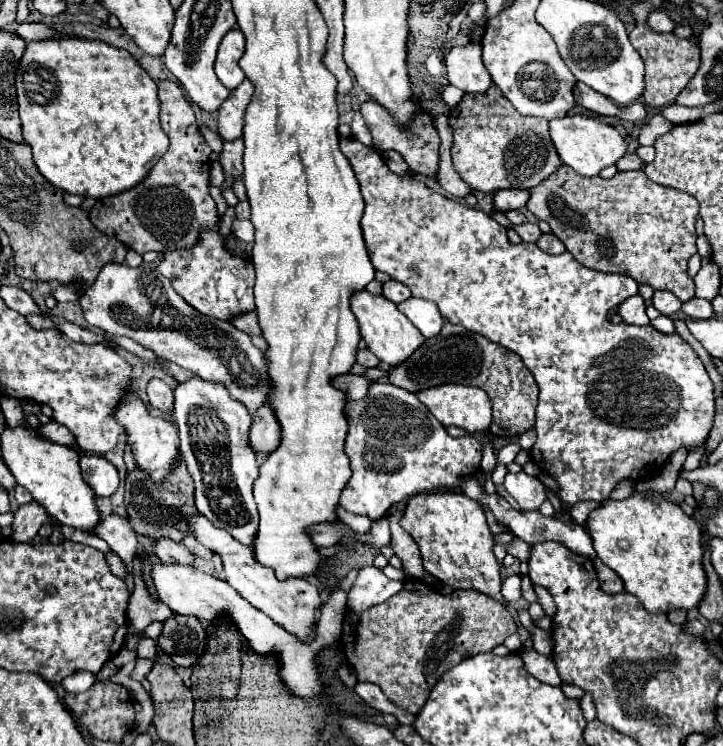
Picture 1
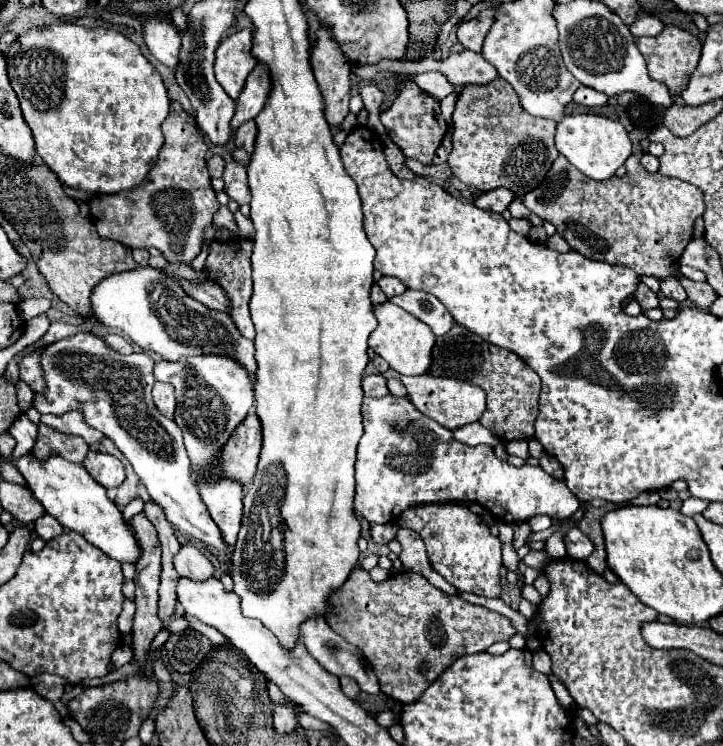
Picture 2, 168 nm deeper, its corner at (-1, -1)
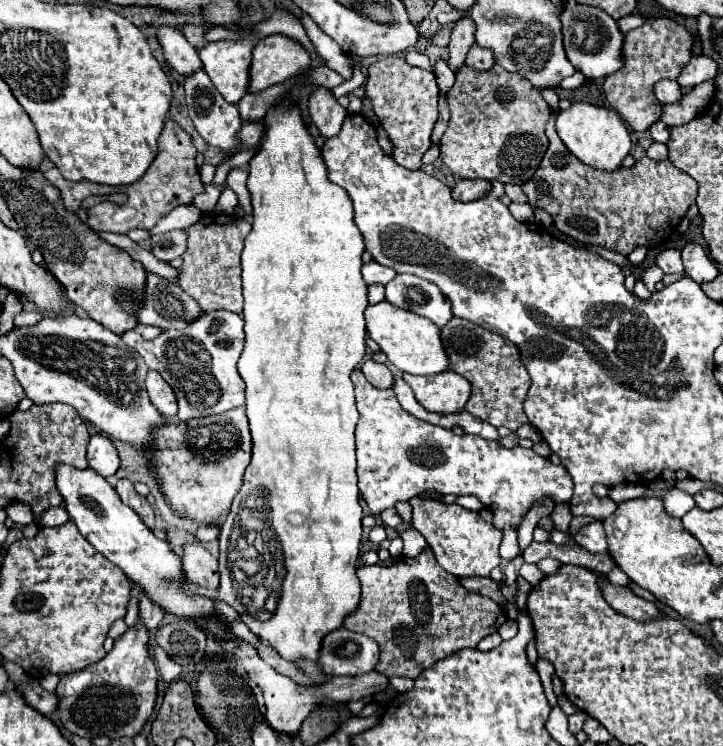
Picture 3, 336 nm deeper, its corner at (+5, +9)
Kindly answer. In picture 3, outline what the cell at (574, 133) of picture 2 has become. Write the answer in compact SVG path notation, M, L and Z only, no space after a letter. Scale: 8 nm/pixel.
M573 102L571 108L559 112L557 134L565 142L569 152L575 154L583 164L605 172L613 172L621 168L625 156L631 150L631 136L621 116L615 110L597 108L585 102Z

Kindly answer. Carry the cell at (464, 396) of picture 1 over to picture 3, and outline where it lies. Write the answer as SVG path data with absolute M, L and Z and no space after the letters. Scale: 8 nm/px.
M453 370L431 376L403 374L403 380L413 388L417 402L425 410L437 414L461 412L471 394L471 384Z

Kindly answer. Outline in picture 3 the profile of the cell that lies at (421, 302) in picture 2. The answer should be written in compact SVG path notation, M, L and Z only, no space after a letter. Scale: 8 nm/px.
M397 274L391 282L387 282L385 300L395 308L429 318L439 328L453 318L449 298L445 298L445 294L441 294L433 282L413 274Z

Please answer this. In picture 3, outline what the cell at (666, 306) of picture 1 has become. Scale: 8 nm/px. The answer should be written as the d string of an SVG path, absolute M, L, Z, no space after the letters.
M663 248L657 254L655 264L665 272L665 274L673 274L673 272L683 272L683 260L681 260L681 250L679 248Z

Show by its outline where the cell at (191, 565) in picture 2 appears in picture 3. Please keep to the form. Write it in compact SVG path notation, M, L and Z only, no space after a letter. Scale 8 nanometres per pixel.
M187 544L183 548L183 570L185 576L201 586L201 588L217 588L219 586L219 568L217 558L203 544Z

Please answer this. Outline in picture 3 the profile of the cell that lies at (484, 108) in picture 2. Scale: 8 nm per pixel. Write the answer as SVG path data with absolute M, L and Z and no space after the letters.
M497 64L487 72L463 66L457 72L453 88L447 92L447 100L451 108L451 120L439 142L439 148L441 148L441 160L445 162L445 166L451 168L455 176L499 180L503 184L507 182L525 184L533 176L549 144L545 136L545 122L551 116L551 108L543 100L541 92L527 78L521 78L521 74L507 72Z

